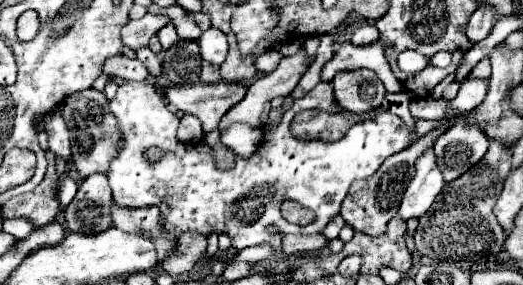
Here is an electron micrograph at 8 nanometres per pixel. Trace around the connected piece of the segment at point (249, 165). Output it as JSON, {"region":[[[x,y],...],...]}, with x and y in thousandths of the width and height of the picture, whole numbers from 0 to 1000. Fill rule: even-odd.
{"region":[[[241,284],[226,305],[222,340],[210,354],[210,389],[226,411],[233,474],[237,474],[237,516],[229,523],[226,551],[214,565],[210,579],[210,607],[207,607],[207,635],[218,677],[218,705],[229,726],[245,726],[245,733],[260,733],[260,726],[302,726],[306,733],[306,796],[310,796],[310,825],[321,832],[329,853],[340,853],[348,818],[382,818],[390,832],[402,832],[405,818],[432,818],[444,839],[444,867],[447,874],[470,874],[482,860],[497,860],[497,853],[516,853],[524,860],[524,874],[535,888],[535,832],[551,825],[551,818],[566,818],[566,825],[585,825],[585,818],[612,818],[627,775],[650,747],[650,719],[665,677],[665,656],[681,635],[681,628],[700,628],[707,621],[730,572],[734,558],[742,558],[746,544],[769,530],[780,516],[780,502],[788,495],[788,467],[780,460],[780,446],[772,439],[772,425],[742,389],[727,389],[723,404],[707,411],[707,418],[688,418],[669,446],[669,467],[662,467],[658,488],[642,495],[642,502],[589,502],[577,488],[558,481],[554,467],[554,432],[562,418],[566,396],[574,396],[589,382],[614,382],[629,393],[646,389],[641,372],[639,312],[631,291],[608,291],[585,340],[566,347],[558,382],[551,382],[539,411],[539,425],[505,474],[501,509],[482,537],[482,551],[467,558],[459,544],[447,544],[447,579],[436,600],[424,600],[421,586],[413,586],[409,544],[405,544],[405,516],[398,502],[348,502],[337,481],[337,453],[340,453],[340,425],[344,411],[321,382],[321,368],[314,368],[310,340],[302,333],[298,305],[275,284]],[[287,516],[302,516],[310,523],[310,558],[279,558],[275,537]],[[539,705],[570,705],[577,726],[589,726],[604,747],[604,775],[574,796],[574,789],[558,789],[551,782],[539,754],[535,754],[535,719]],[[524,789],[532,804],[532,818],[512,818],[512,796]]]}

